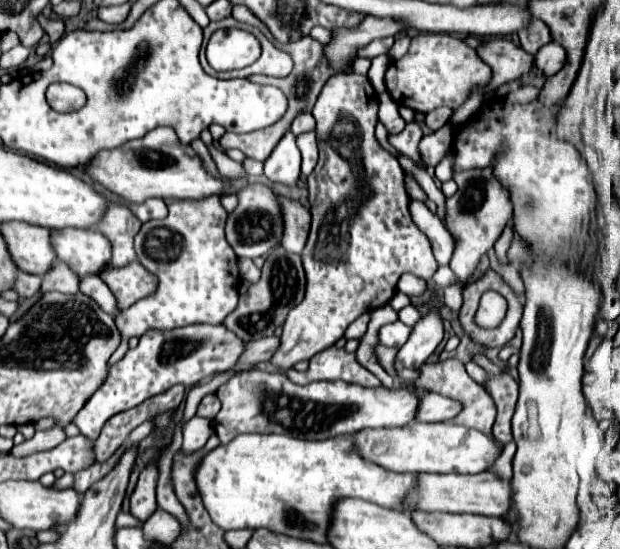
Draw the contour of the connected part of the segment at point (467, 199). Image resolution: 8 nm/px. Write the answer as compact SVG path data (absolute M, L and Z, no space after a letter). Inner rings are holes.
M472 169L466 173L458 173L454 177L458 183L458 191L446 199L446 229L456 239L456 249L450 261L450 269L456 275L456 283L442 289L444 303L450 309L462 307L462 289L468 281L468 277L476 271L480 259L494 247L498 237L502 235L508 219L510 219L510 199L506 193L502 193L502 187L498 181L494 181L494 175L488 169Z

